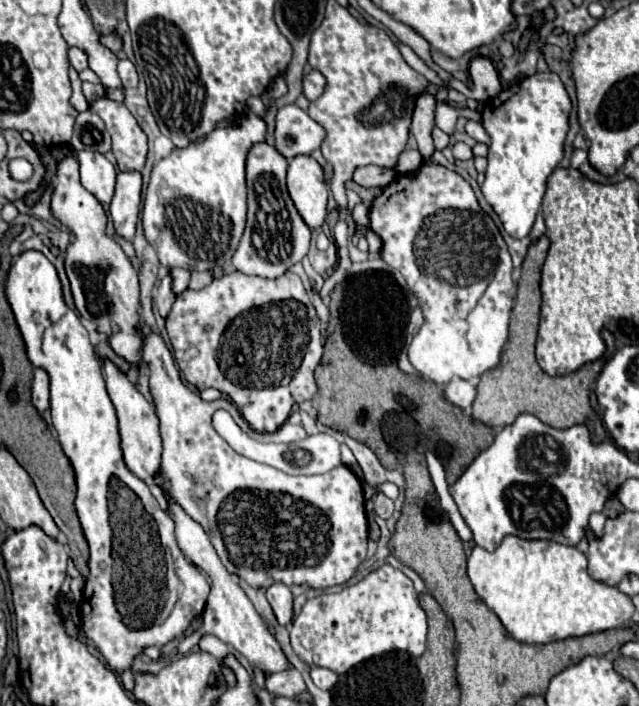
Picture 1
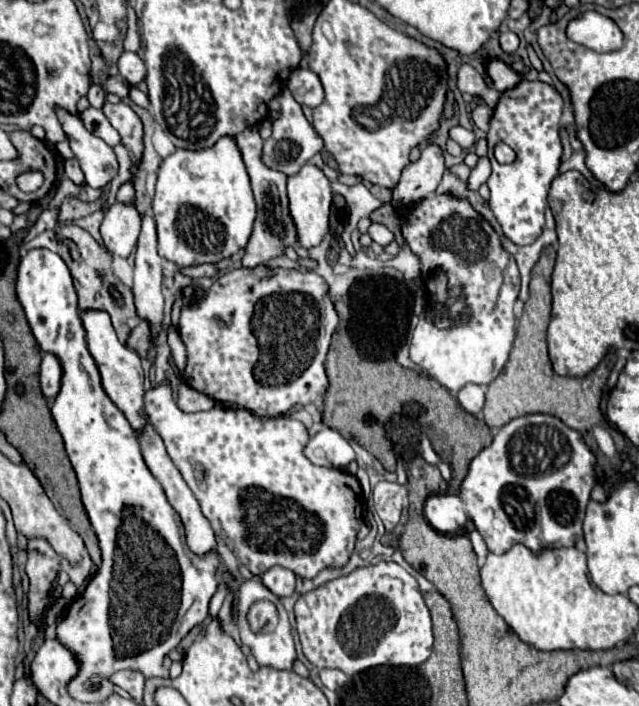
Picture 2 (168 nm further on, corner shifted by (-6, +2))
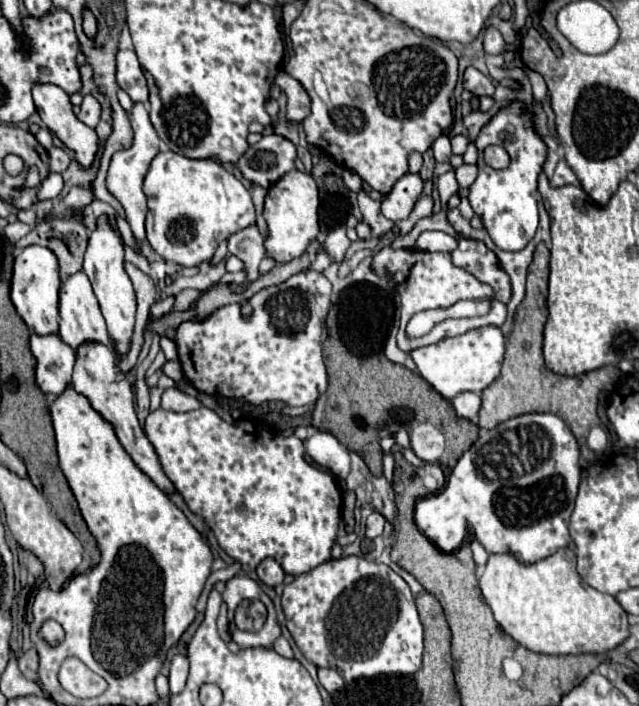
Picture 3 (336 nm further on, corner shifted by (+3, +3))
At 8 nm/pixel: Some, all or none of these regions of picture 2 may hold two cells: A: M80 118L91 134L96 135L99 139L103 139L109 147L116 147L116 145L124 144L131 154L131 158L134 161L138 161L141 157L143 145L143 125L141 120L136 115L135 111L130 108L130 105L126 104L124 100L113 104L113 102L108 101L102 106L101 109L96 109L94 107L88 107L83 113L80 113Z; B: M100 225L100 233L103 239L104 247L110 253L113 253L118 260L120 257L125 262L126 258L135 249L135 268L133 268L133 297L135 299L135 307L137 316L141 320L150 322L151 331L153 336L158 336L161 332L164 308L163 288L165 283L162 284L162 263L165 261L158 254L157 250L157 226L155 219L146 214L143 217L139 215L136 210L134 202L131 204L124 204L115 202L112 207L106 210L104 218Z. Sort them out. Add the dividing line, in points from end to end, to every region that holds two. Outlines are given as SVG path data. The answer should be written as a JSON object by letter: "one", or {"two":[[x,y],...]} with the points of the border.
{"A":{"two":[[101,109],[107,120],[117,131],[121,143]]},"B":{"two":[[141,217],[139,233],[136,248]]}}

